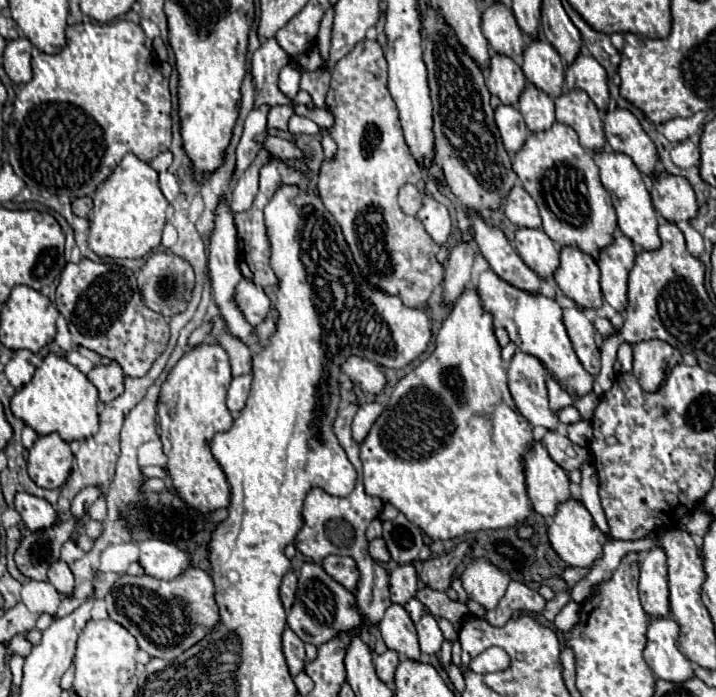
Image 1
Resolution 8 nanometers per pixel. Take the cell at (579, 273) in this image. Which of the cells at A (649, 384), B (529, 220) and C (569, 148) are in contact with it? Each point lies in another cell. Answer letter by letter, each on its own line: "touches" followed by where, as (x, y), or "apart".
A: apart
B: apart
C: touches (580, 251)

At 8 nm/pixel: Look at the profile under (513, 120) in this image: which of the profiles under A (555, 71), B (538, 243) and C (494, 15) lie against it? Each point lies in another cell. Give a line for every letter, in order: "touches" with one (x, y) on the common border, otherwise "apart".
A: apart
B: apart
C: apart

